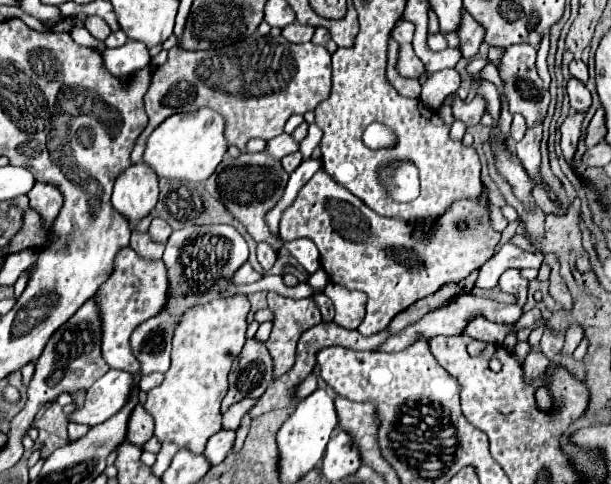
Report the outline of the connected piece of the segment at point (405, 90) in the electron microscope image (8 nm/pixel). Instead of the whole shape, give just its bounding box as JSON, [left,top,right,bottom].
[387,40,421,98]

